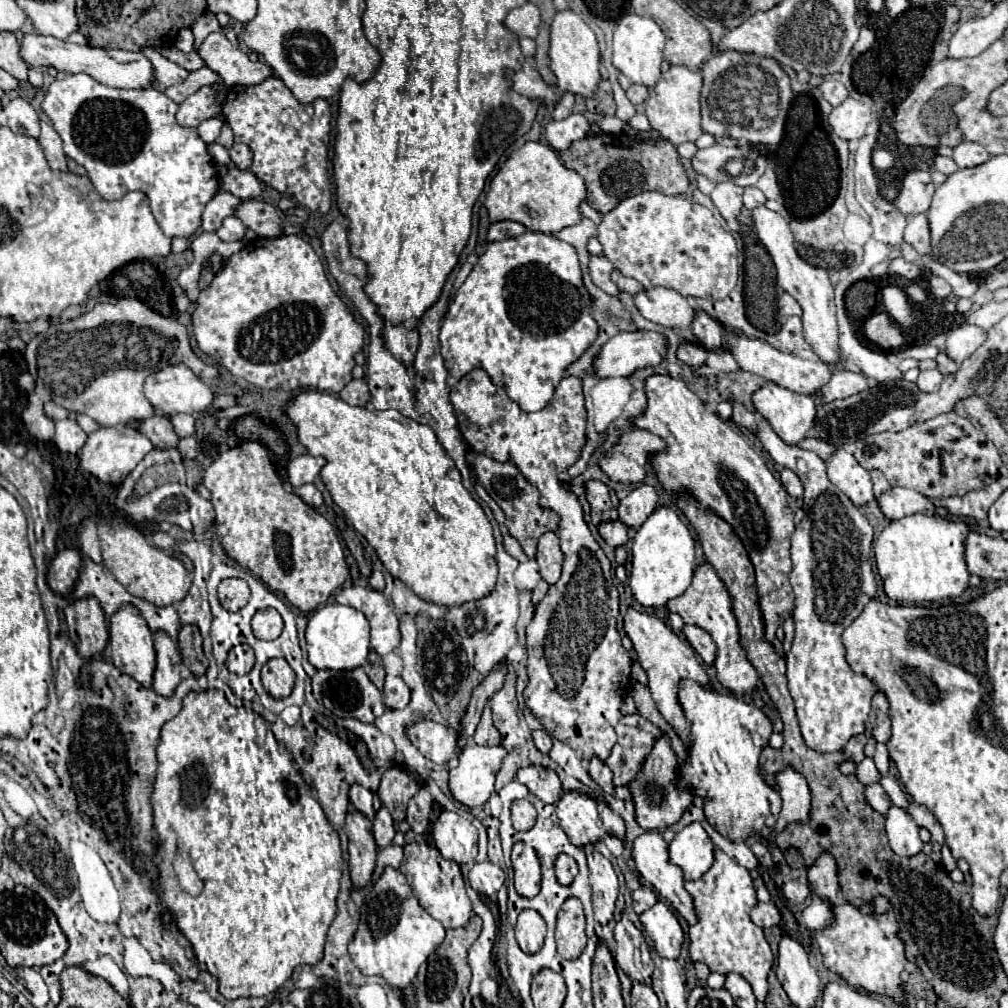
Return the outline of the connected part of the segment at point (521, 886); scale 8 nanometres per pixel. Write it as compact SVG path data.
M519 841L511 853L515 871L515 889L521 897L535 897L541 889L541 867L531 845Z

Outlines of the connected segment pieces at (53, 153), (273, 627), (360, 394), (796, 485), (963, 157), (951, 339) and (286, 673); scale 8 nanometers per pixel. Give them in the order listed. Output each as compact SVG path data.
M41 121L41 133L39 133L39 143L45 151L45 159L51 165L51 169L59 169L59 171L67 171L67 157L63 151L63 143L61 137L57 135L57 131L53 129L51 123Z
M261 609L261 611L255 613L255 617L251 621L251 627L253 627L253 635L257 639L273 641L283 631L283 619L275 609Z
M353 379L351 383L347 383L345 389L339 393L339 397L341 397L345 403L357 405L357 407L365 407L365 405L369 403L369 399L371 399L365 379Z
M783 469L783 471L781 471L781 483L783 483L785 491L787 491L791 497L801 497L801 495L803 495L803 485L801 485L799 477L797 477L791 469Z
M959 143L955 149L953 149L953 159L955 163L965 169L965 167L975 167L975 165L981 165L989 159L991 155L985 151L985 147L981 147L979 143Z
M963 323L961 327L953 329L947 337L947 343L945 343L945 353L961 363L965 361L973 351L977 351L977 347L981 347L981 343L985 341L985 335L987 331L981 329L981 327L973 327L971 323Z
M271 659L271 661L267 661L263 665L263 669L261 669L261 679L263 679L265 691L273 699L289 697L291 691L293 691L293 683L295 683L293 669L289 667L289 663L285 659Z

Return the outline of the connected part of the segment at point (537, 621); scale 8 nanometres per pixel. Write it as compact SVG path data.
M473 369L451 391L451 405L455 409L457 425L465 443L471 449L495 461L511 461L513 465L517 465L521 475L539 489L541 507L555 511L559 515L557 535L561 539L561 549L565 553L563 575L555 585L549 587L545 599L537 603L535 617L527 625L527 651L529 651L527 677L529 681L523 691L523 699L529 711L543 723L545 731L551 737L567 743L583 761L589 761L591 757L599 757L605 761L609 757L609 751L617 743L615 725L621 719L619 705L629 687L631 657L627 649L621 645L621 635L617 629L619 593L617 593L617 587L613 585L611 563L605 551L595 541L593 533L589 531L583 519L583 507L577 495L569 489L567 483L559 479L559 473L567 471L571 465L577 463L577 459L581 457L581 449L587 443L587 435L585 435L587 411L585 411L581 377L573 377L573 375L563 377L559 387L555 389L551 403L537 413L527 413L519 409L519 405L507 397L505 389L493 385L493 381L483 369Z

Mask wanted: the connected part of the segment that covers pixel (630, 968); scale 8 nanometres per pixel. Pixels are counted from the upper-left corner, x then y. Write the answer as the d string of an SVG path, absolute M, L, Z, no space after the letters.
M621 915L615 927L615 963L623 969L631 981L651 985L651 973L653 973L653 961L649 955L649 947L641 935L639 929L627 919L627 915Z

